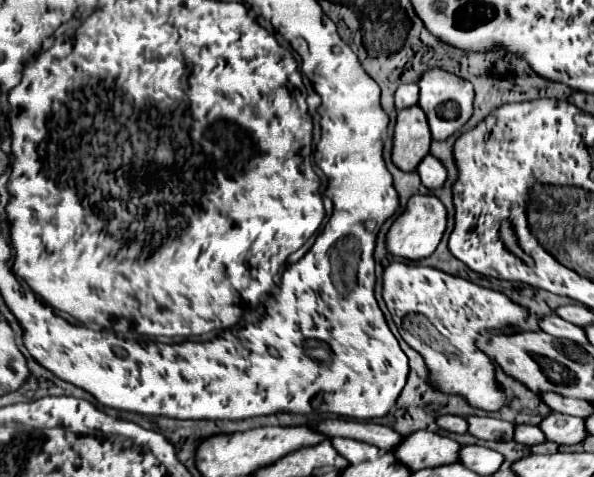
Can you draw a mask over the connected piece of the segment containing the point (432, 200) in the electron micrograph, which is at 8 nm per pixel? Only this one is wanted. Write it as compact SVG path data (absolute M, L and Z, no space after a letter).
M415 194L415 196L409 198L403 214L399 214L397 220L393 222L393 226L389 228L387 250L393 256L401 256L401 258L407 258L407 260L427 258L439 246L445 228L447 228L447 210L445 210L443 202L433 194L427 194L427 196Z

